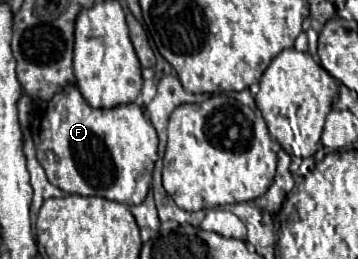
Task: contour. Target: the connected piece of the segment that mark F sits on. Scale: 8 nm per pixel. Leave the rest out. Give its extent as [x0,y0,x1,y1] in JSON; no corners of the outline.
[34,83,159,205]

